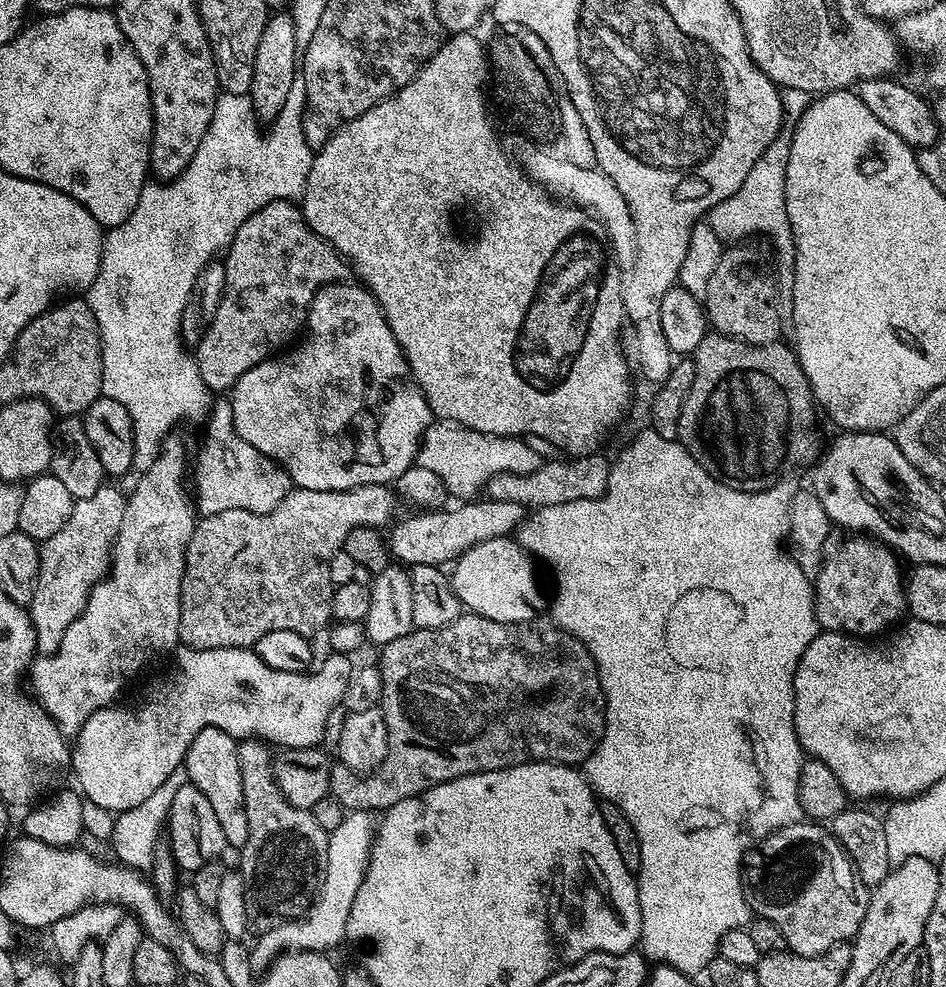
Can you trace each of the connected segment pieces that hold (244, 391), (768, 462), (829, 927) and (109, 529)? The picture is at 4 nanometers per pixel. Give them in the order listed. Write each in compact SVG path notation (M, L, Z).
M359 283L328 284L318 290L314 302L308 308L306 321L307 331L312 331L304 341L301 339L300 352L288 352L277 354L262 361L258 366L246 370L242 378L238 378L234 389L234 407L236 410L236 429L238 434L254 450L258 450L263 456L270 457L276 464L283 467L297 488L317 488L318 490L330 490L331 488L357 488L358 486L370 486L371 484L388 484L398 479L403 472L411 468L414 458L420 455L420 437L428 429L430 413L424 393L420 391L418 382L408 369L408 359L400 351L398 342L392 337L392 328L386 322L384 312L380 308L375 296L367 288Z
M712 330L698 342L694 359L694 382L690 394L686 394L676 434L681 446L713 478L743 492L761 492L773 484L774 478L791 473L791 468L815 465L822 452L815 428L817 409L800 359L787 343L743 344Z
M801 822L771 832L744 857L742 875L749 909L759 919L774 922L774 926L782 930L785 945L797 956L821 956L835 944L851 941L866 918L869 889L856 877L856 870L844 853L844 847L827 827L819 823Z
M103 486L90 498L75 501L70 522L66 522L58 534L46 538L39 545L40 568L37 570L32 601L27 605L36 635L37 653L47 654L58 650L62 634L66 634L70 622L82 614L92 587L108 575L112 544L122 526L125 503L125 493Z

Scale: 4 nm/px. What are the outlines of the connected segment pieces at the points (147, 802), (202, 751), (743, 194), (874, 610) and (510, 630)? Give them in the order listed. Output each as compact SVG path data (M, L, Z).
M179 771L171 772L166 782L162 782L162 786L158 786L158 790L150 794L150 798L133 803L136 805L126 809L117 820L102 805L95 804L90 798L85 799L82 806L84 831L96 840L108 840L112 836L112 850L116 854L115 859L125 867L137 870L151 869L157 847L162 840L162 833L168 823L170 802L174 802L174 794L178 794L178 790L184 783L186 783L185 777Z
M204 728L194 738L194 742L190 742L182 768L186 773L187 783L198 786L198 790L206 794L214 814L218 814L218 823L222 825L222 834L226 834L228 848L243 848L246 834L250 834L250 822L246 822L244 809L242 766L238 762L237 737L226 734L226 730Z
M783 89L780 93L780 101L784 107L784 125L779 134L766 146L762 158L754 162L750 174L746 174L746 182L730 194L718 206L714 206L708 212L706 223L714 226L714 234L725 242L744 242L748 236L768 236L772 243L772 252L776 255L776 303L781 339L792 342L796 339L794 330L794 270L796 269L796 247L794 246L794 234L790 226L790 214L786 214L786 162L790 162L790 142L792 132L796 129L796 123L806 114L810 103L810 93L806 90Z
M856 534L848 539L852 540L842 541L833 552L831 549L825 555L819 574L814 577L816 623L827 633L845 632L847 636L872 638L875 637L875 632L887 633L893 626L901 623L906 612L906 580L902 572L900 576L901 561L897 553L887 544L881 544L879 540L864 534Z
M461 614L453 624L447 624L441 628L416 628L404 636L394 638L394 642L383 645L379 649L380 660L378 667L381 672L381 696L379 707L388 704L388 708L412 708L416 716L392 716L392 739L388 741L388 753L380 767L375 772L361 774L345 768L334 766L330 770L330 795L344 807L345 810L387 810L393 808L398 802L406 798L420 796L428 788L436 784L450 782L454 778L462 778L466 774L475 772L489 772L490 770L502 770L509 766L530 764L533 762L551 762L553 764L583 765L588 755L596 749L598 742L604 733L604 691L598 678L598 670L590 650L578 638L574 638L569 632L563 632L561 628L551 623L529 622L526 624L503 624L494 622L490 618Z

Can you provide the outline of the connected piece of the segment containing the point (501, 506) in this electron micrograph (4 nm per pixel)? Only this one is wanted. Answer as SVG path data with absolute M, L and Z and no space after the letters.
M476 498L462 503L456 508L422 510L400 521L386 538L389 553L399 563L411 565L434 565L441 567L454 562L478 542L511 535L519 529L526 518L524 505L502 502L487 498Z

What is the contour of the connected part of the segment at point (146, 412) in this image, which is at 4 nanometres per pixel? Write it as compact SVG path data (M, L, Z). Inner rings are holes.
M221 91L216 98L214 118L210 118L210 126L206 130L202 142L198 142L198 150L194 150L194 158L190 158L190 166L186 166L186 170L182 170L182 174L173 176L167 182L145 183L142 194L138 194L138 206L134 206L134 214L130 214L130 218L126 218L126 222L107 229L102 254L100 255L100 269L96 275L96 281L87 290L86 303L94 314L96 324L100 327L102 393L118 402L122 402L122 406L126 406L126 410L130 410L136 454L140 458L145 456L145 461L151 462L156 459L160 445L169 439L171 432L168 431L180 419L203 421L214 403L213 393L206 386L206 382L202 382L202 374L198 374L195 355L188 353L187 356L186 353L180 352L180 348L182 349L180 338L182 310L186 310L186 302L190 298L192 287L198 278L198 274L207 264L213 263L227 249L233 238L240 232L242 222L246 222L246 218L250 218L250 214L262 210L262 206L266 206L275 200L296 202L304 195L306 182L310 178L310 166L312 165L314 149L306 142L306 134L302 134L302 116L296 116L296 104L300 104L300 92L290 92L290 98L286 98L286 106L282 106L280 117L269 127L272 129L263 136L260 133L260 128L262 128L261 121L254 118L251 99L248 96L235 96L229 92Z

